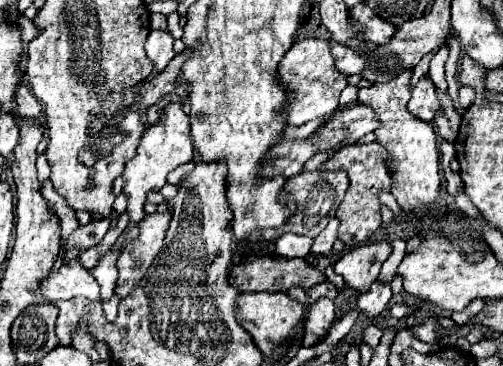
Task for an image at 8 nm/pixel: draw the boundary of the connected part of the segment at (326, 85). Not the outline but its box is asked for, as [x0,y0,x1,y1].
[279,38,349,126]

